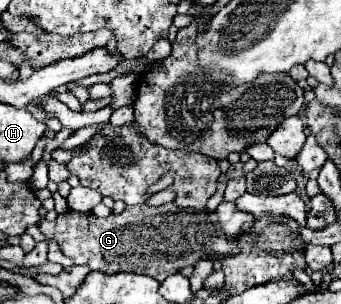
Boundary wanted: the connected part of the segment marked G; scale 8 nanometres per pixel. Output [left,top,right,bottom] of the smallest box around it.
[40,202,234,282]

